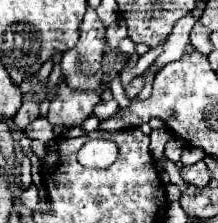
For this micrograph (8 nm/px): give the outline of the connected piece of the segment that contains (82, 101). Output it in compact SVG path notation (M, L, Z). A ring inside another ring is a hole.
M59 82L59 90L55 100L51 102L47 120L53 126L65 126L65 128L81 126L81 122L93 114L93 108L99 100L101 100L101 92L81 94L81 92L73 92L71 88Z

